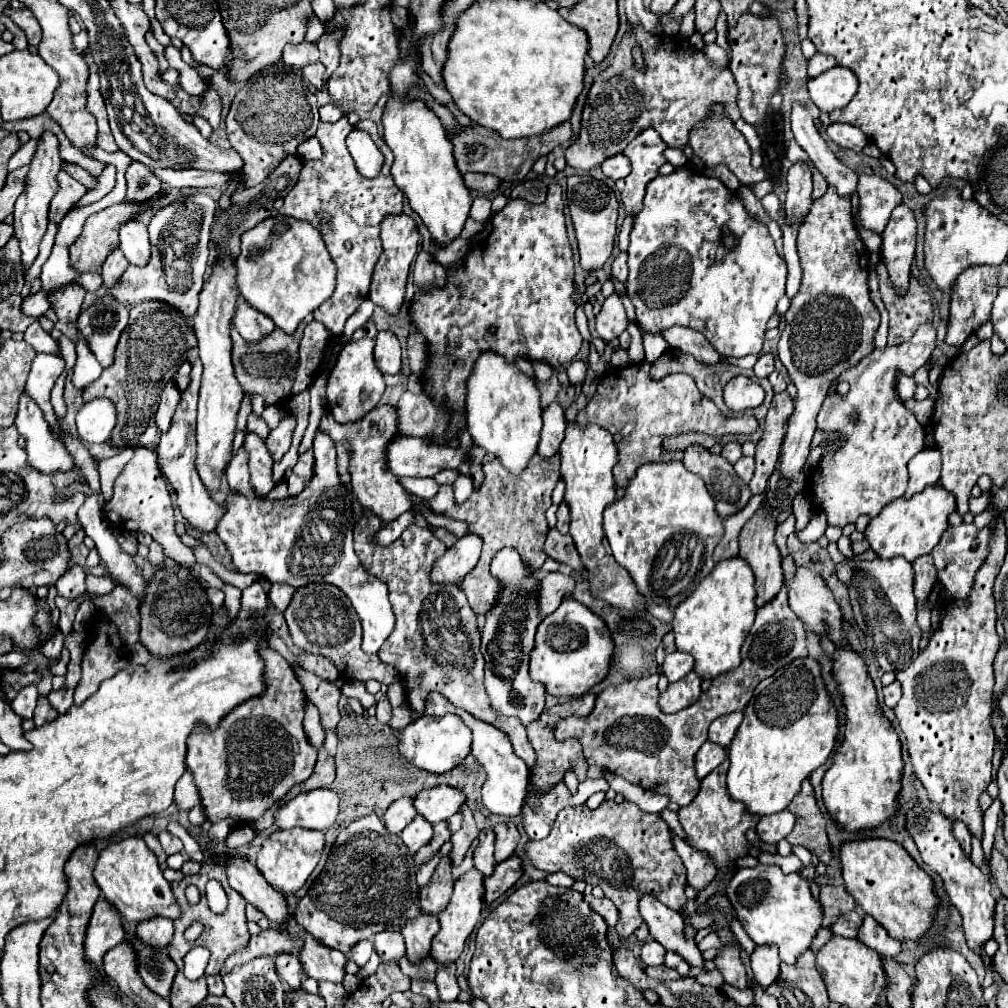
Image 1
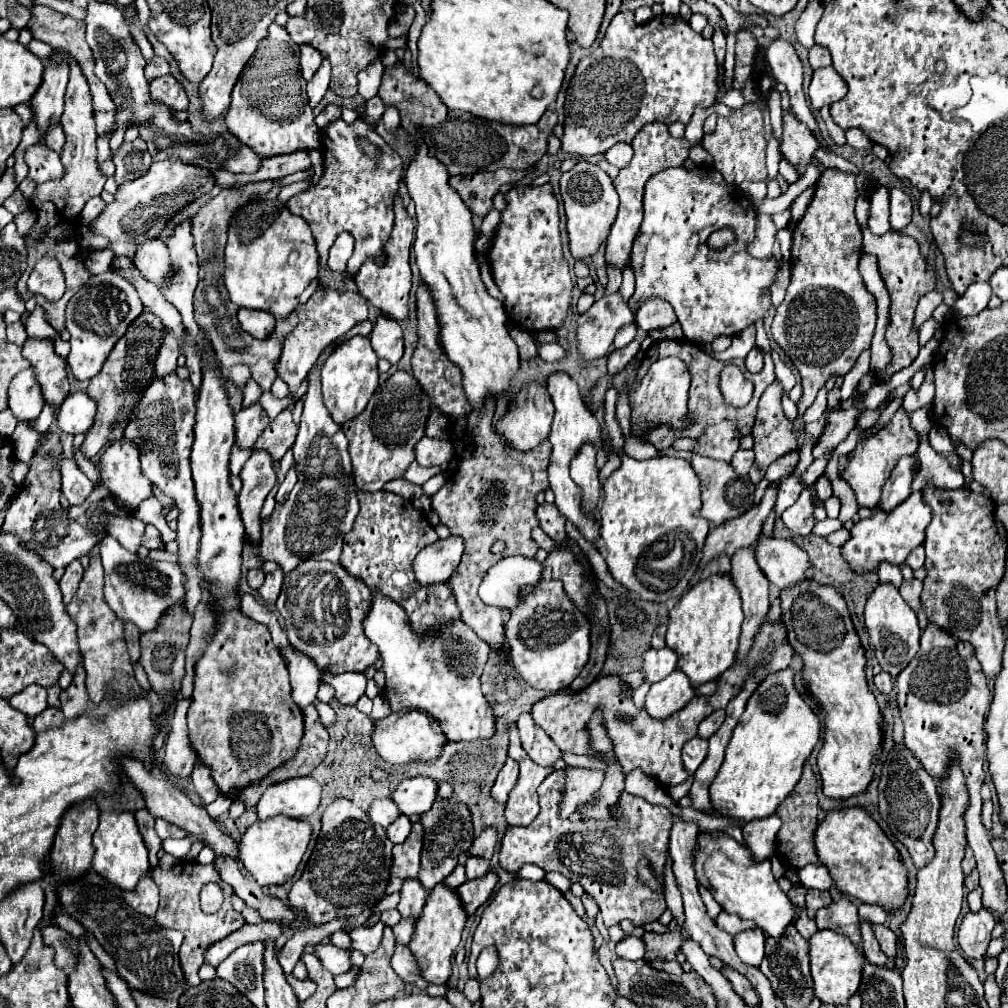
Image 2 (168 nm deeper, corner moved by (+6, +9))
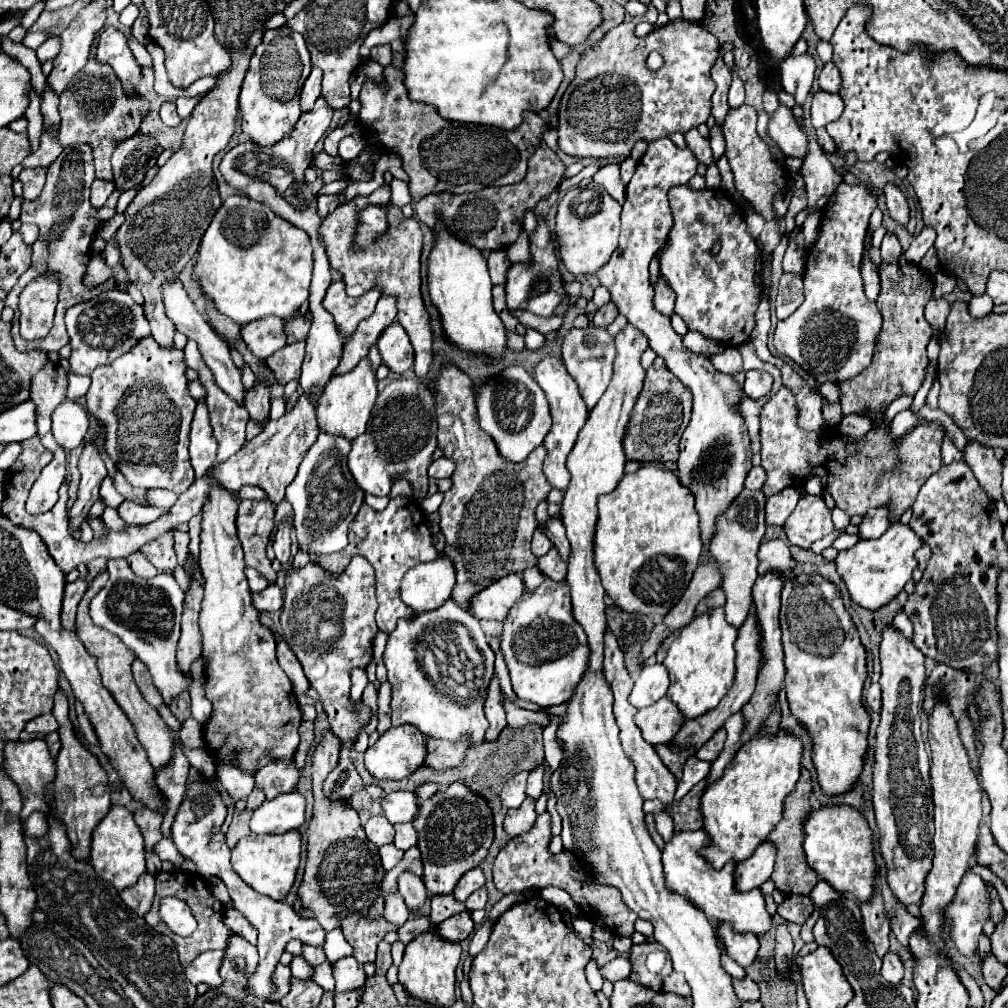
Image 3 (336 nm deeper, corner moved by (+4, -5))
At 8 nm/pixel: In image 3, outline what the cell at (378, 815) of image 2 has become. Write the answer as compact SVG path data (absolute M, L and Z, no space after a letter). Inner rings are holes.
M372 816L366 822L364 830L366 830L368 840L374 842L376 846L384 846L394 840L394 826L384 816Z

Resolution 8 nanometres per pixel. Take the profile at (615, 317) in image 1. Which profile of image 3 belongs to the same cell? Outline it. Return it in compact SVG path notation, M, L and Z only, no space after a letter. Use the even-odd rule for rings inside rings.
M590 324L584 330L572 328L562 344L562 360L566 364L568 374L576 380L580 394L584 402L588 404L588 410L598 402L598 398L604 394L610 378L612 378L612 364L614 364L614 338L608 334L606 328L598 328Z

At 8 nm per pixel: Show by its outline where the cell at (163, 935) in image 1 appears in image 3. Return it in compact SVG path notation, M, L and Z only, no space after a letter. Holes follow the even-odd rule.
M146 872L136 886L122 890L120 898L136 916L144 918L146 910L152 906L152 900L154 900L154 876Z

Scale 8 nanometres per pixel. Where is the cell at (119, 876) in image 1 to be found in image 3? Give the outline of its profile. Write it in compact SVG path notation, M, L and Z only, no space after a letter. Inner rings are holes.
M112 806L106 818L96 826L92 834L92 852L90 852L90 864L94 870L108 880L118 892L132 888L138 878L146 872L144 862L144 840L138 824L134 822L132 814L124 806Z

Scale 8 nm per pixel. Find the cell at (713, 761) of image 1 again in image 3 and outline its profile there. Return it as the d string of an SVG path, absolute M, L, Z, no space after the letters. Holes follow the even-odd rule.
M690 756L690 758L686 760L686 764L684 764L684 776L682 776L680 784L678 784L676 800L680 800L684 794L690 792L692 786L696 786L700 780L704 780L706 774L708 774L708 770L710 770L710 764L708 764L708 762L698 760L696 756Z

